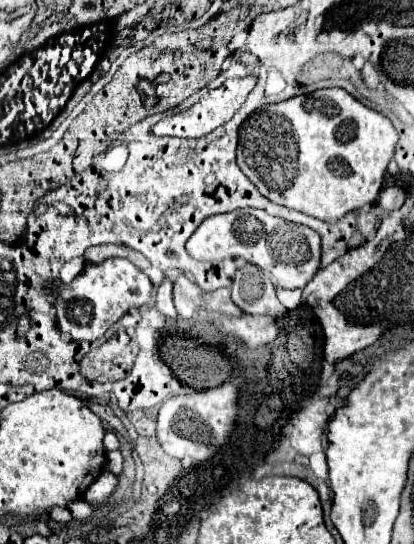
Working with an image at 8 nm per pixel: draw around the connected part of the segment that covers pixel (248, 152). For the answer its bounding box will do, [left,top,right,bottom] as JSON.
[238,89,398,223]

